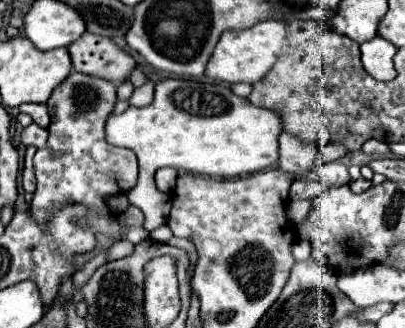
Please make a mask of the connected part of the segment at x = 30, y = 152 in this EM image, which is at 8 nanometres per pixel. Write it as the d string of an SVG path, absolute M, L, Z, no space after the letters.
M27 147L25 153L25 167L23 167L23 189L33 193L35 191L35 171L33 171L33 155L35 155L35 147Z

